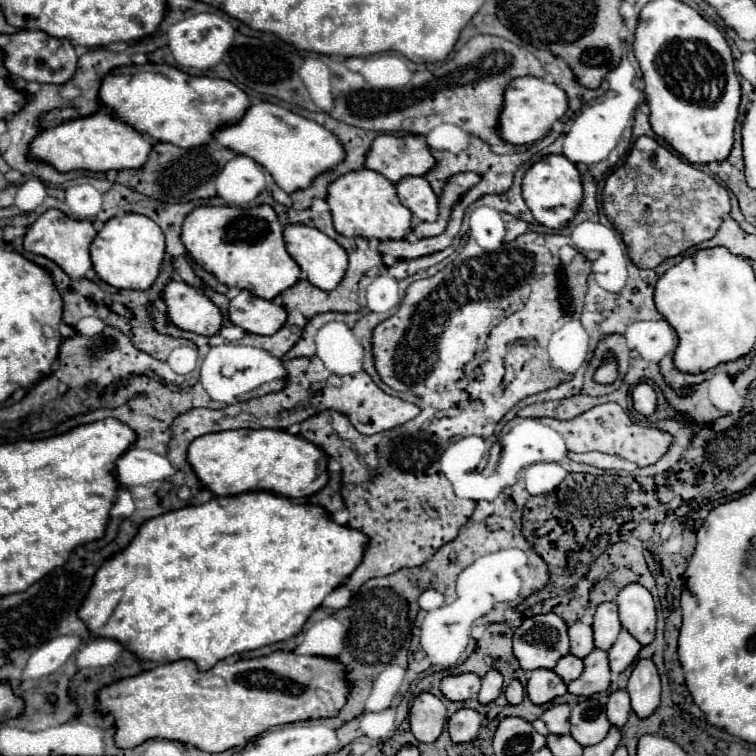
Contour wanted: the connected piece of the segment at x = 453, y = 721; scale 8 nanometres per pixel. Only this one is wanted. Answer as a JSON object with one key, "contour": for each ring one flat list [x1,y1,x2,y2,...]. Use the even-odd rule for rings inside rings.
{"contour":[[460,708,448,720,450,738,454,742,470,742,476,738,482,724,482,716,472,708]]}

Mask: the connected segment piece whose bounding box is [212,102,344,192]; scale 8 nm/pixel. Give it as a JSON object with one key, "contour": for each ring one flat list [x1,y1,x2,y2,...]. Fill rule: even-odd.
{"contour":[[270,102,252,104,242,120,238,120,238,124,228,124,226,128,214,130,212,138,218,144,256,160,272,174,284,192,310,186,314,176,332,170,344,158,344,150,332,132,308,118,302,118,300,114]]}

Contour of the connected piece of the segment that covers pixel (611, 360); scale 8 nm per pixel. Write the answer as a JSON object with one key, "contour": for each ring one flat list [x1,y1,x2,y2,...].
{"contour":[[608,352,602,360,602,364,594,372,594,382,598,384,612,384,618,378,618,360,612,352]]}

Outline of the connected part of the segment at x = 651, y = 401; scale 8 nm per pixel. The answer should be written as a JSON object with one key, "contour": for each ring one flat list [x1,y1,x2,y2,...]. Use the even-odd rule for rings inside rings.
{"contour":[[640,382,634,386,632,390,632,402,634,402,634,410,642,416,650,416,656,412,658,406,658,396,652,388,652,384,648,382]]}

